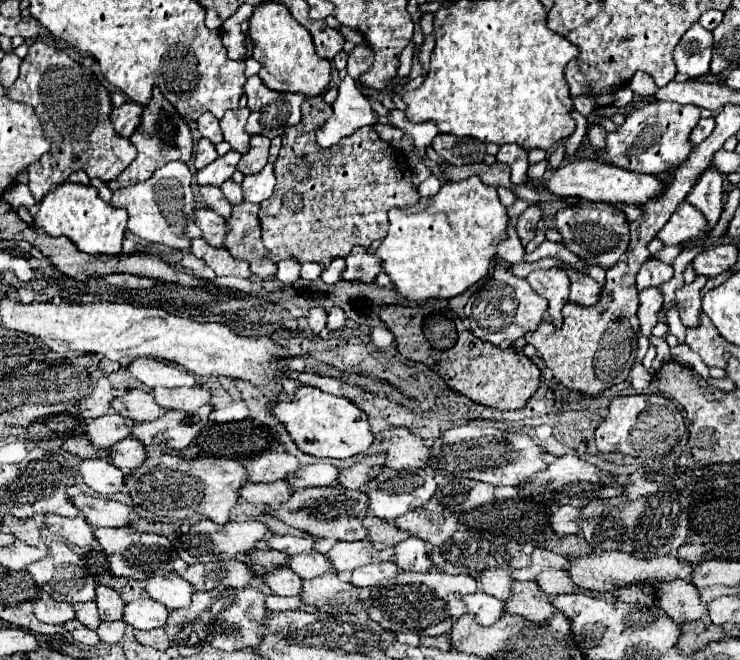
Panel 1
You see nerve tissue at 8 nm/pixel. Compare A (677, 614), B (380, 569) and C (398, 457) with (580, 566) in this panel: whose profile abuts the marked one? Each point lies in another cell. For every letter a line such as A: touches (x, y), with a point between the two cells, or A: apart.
A: touches (672, 580)
B: apart
C: apart

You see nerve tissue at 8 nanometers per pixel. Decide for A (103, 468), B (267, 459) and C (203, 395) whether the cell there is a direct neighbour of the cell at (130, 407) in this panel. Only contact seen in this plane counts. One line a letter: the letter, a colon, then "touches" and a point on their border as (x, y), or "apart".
A: apart
B: apart
C: touches (157, 402)

